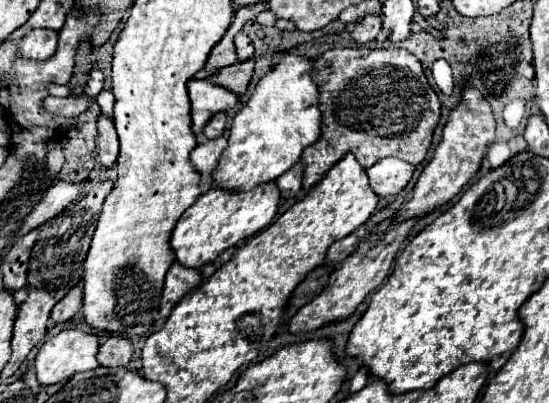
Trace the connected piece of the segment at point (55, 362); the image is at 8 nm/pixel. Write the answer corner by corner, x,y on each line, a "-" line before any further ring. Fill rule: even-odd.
76,328
62,330
36,354
36,376
42,386
68,380
76,372
98,368
98,336

